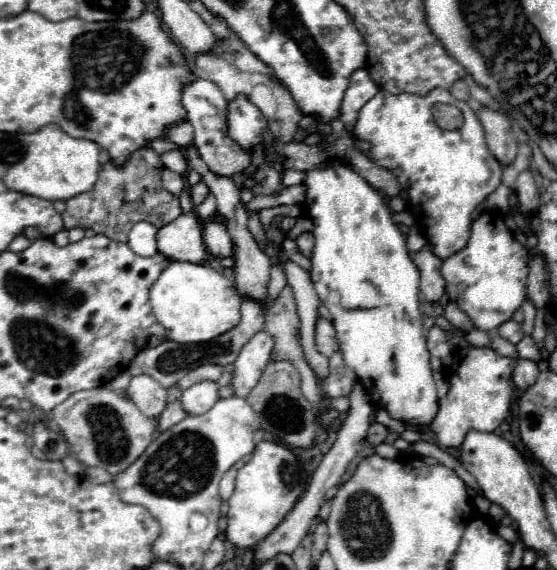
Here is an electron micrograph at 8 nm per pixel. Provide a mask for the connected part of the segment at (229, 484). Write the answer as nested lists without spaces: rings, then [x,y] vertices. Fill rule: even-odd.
[[[230,468],[224,474],[222,482],[220,482],[220,498],[222,500],[228,500],[232,496],[232,492],[234,492],[234,480],[236,480],[236,468]]]

